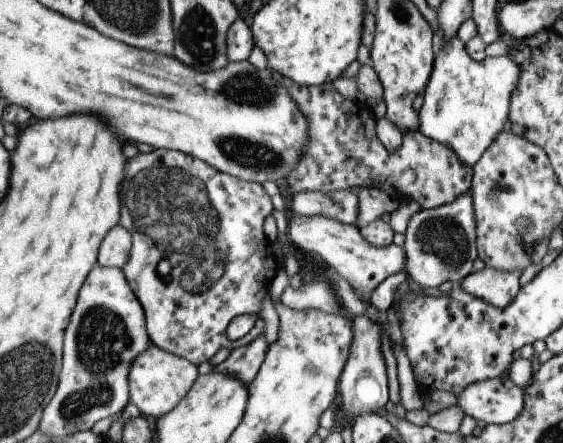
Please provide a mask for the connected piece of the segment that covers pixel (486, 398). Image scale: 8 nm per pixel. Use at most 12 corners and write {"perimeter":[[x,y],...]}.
{"perimeter":[[508,377],[468,384],[456,395],[464,415],[511,422],[522,388]]}

